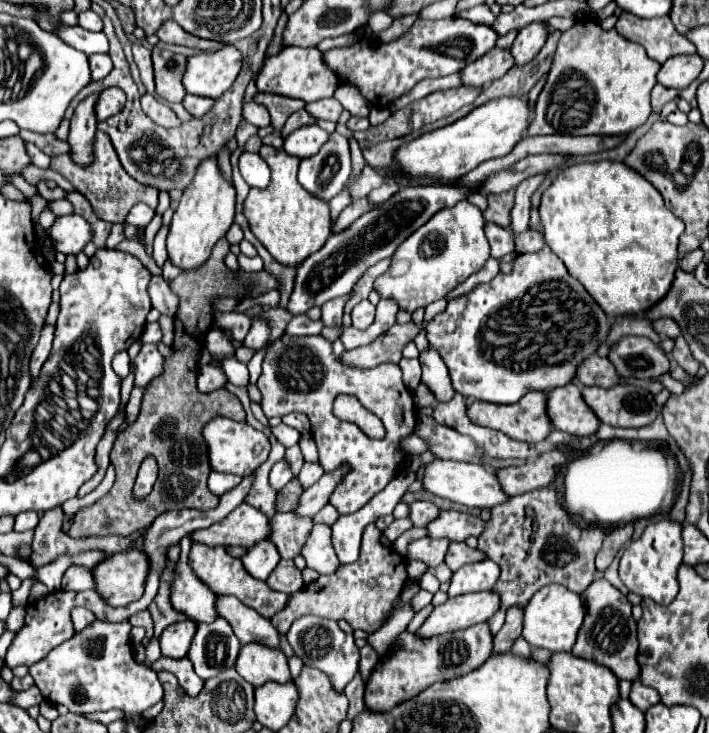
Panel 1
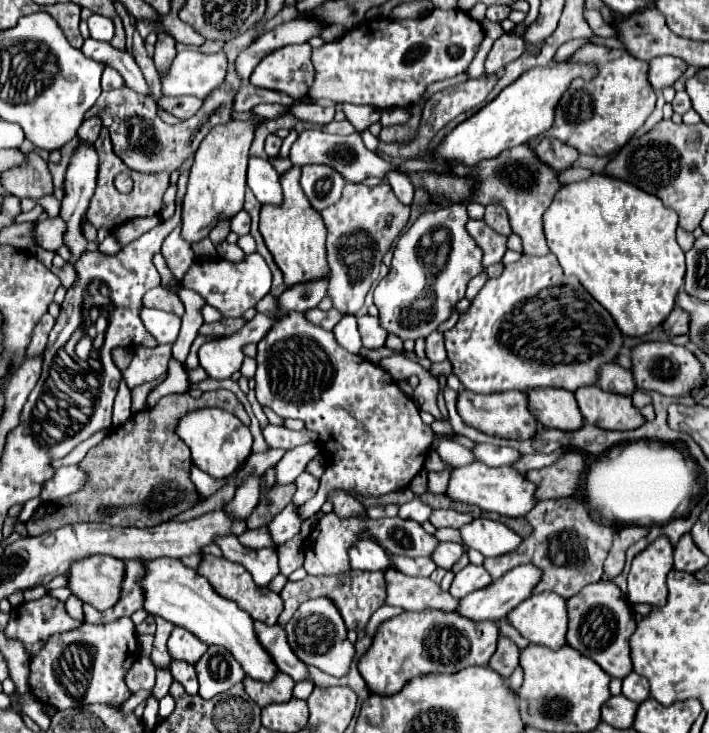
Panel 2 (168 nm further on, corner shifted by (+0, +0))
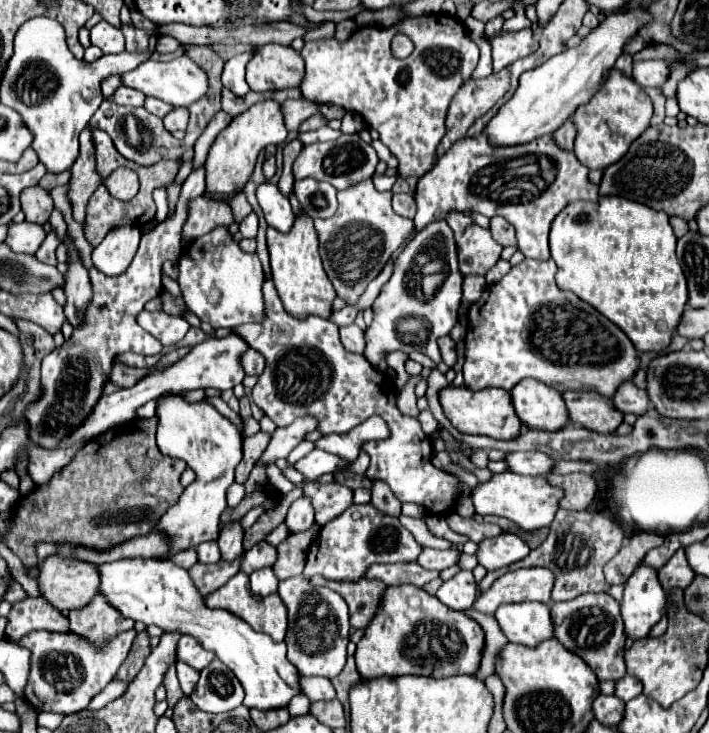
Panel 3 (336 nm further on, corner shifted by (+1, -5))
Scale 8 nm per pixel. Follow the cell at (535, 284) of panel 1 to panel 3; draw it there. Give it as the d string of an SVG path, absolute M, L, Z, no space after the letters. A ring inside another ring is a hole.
M523 259L499 283L487 285L481 299L471 305L463 365L463 377L469 389L481 391L489 387L501 387L511 391L521 379L537 379L559 393L595 391L599 395L613 397L613 389L617 389L621 381L629 381L635 375L639 357L629 337L575 293L561 291L555 281L555 273L557 265L553 259Z

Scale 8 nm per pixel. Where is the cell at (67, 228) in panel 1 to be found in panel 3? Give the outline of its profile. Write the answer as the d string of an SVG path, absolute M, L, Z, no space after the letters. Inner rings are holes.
M11 223L9 225L9 235L5 239L5 243L15 251L15 253L37 253L37 249L41 247L41 243L45 241L47 233L41 225L37 223Z

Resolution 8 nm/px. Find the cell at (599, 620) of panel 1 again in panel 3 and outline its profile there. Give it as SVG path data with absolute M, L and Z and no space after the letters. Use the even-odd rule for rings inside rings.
M587 593L575 597L573 601L555 603L551 607L553 621L555 621L555 639L563 643L565 649L579 655L597 675L599 681L619 681L625 677L625 625L619 613L619 603L609 593Z

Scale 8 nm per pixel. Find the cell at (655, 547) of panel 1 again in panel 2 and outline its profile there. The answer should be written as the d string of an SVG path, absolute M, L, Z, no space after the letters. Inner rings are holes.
M660 536L646 550L642 550L630 568L628 574L628 596L630 606L666 604L668 588L666 574L672 570L672 544L668 538Z

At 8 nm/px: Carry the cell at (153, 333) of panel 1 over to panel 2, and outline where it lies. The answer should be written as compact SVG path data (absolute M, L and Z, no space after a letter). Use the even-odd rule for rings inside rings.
M144 308L140 312L142 324L146 326L146 330L158 340L158 344L174 344L180 332L180 318L164 312L164 310L152 310L152 308Z

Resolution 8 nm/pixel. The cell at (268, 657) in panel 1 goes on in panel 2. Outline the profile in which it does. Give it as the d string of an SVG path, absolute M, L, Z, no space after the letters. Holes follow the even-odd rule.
M280 672L270 684L262 684L262 682L244 678L244 688L246 688L246 692L250 694L250 698L260 708L266 708L270 704L284 704L284 702L288 702L292 698L294 680L290 680L290 676L286 676L284 672Z

